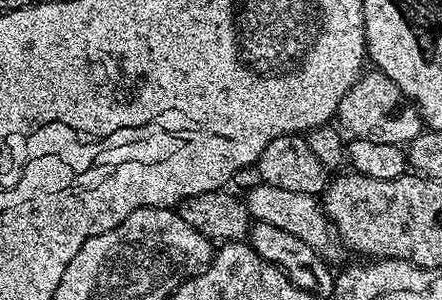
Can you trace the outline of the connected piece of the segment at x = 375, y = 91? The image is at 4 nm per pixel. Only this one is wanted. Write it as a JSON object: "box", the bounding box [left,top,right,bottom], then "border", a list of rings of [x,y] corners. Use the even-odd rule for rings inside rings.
{"box":[336,68,424,147],"border":[[[377,68],[367,69],[358,81],[352,84],[352,88],[348,88],[344,100],[340,100],[338,105],[336,122],[350,138],[401,147],[416,140],[416,136],[420,136],[424,129],[422,114],[417,106],[409,100],[404,100],[400,88],[396,88],[396,84],[388,80],[388,76],[384,76],[384,72]]]}

